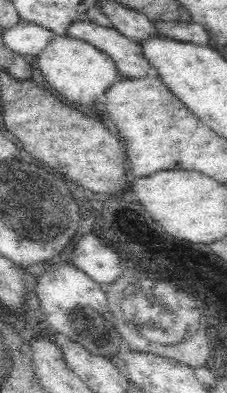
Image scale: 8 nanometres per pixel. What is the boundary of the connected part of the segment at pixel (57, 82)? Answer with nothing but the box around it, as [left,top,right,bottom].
[34,34,119,104]

